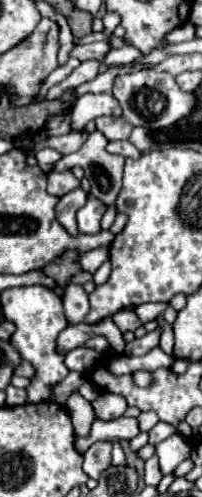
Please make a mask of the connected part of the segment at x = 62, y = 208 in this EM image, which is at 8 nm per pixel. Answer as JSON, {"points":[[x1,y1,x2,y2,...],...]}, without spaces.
{"points":[[75,188,71,190,69,194,65,194,63,198,59,198,57,202,57,222,67,230,67,234,71,236,77,236,77,224,75,224,75,214,77,210,87,202,87,194,81,190,81,188]]}

